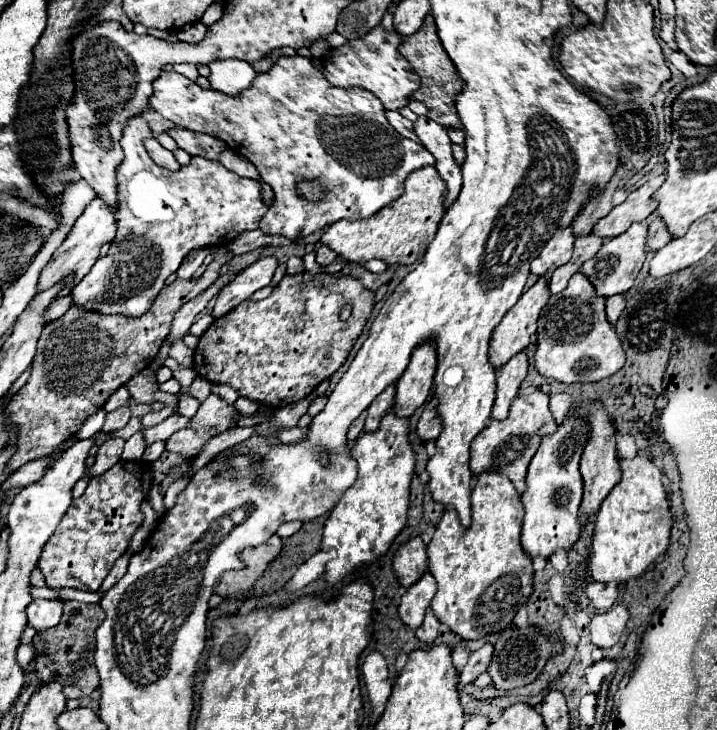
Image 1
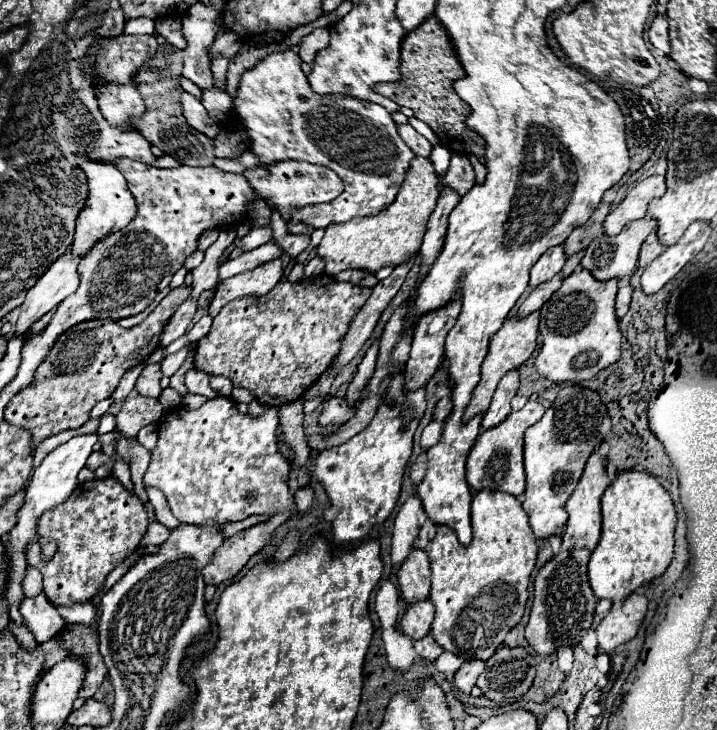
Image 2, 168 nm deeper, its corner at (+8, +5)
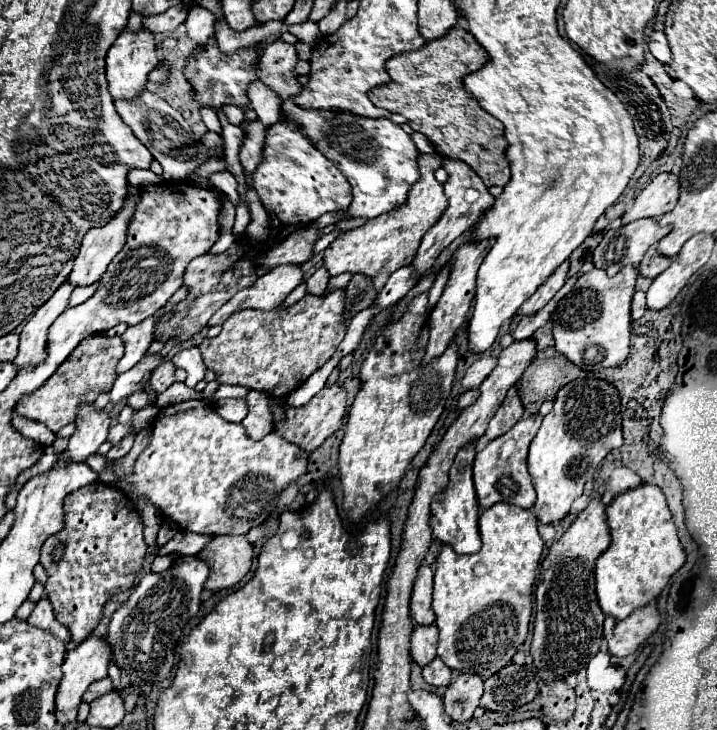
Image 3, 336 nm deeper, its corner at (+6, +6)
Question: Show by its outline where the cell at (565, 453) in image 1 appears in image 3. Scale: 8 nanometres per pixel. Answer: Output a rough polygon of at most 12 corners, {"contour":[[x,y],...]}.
{"contour":[[606,380],[560,388],[528,452],[540,524],[558,524],[622,444]]}

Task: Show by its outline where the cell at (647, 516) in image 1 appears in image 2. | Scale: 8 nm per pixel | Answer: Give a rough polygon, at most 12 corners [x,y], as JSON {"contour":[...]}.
{"contour":[[648,473],[602,497],[588,563],[598,599],[620,605],[674,557],[676,511]]}

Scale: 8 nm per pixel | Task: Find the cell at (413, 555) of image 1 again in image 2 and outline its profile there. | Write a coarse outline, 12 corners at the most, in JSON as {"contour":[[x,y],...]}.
{"contour":[[414,549],[398,571],[406,603],[430,593],[430,561]]}

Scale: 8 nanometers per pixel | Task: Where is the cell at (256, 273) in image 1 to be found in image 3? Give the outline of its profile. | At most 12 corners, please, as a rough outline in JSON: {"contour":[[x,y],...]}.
{"contour":[[296,264],[268,270],[238,290],[208,326],[244,308],[272,310],[302,280]]}

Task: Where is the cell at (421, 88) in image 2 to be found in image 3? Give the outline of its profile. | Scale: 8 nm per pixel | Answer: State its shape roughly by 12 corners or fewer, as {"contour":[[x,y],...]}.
{"contour":[[464,28],[394,56],[376,106],[404,114],[486,186],[510,168],[500,122],[462,78],[488,54]]}

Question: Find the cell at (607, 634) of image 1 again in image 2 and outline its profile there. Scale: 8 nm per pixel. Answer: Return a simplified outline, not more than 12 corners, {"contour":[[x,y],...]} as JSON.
{"contour":[[630,595],[596,629],[600,649],[612,651],[636,637],[648,599]]}

